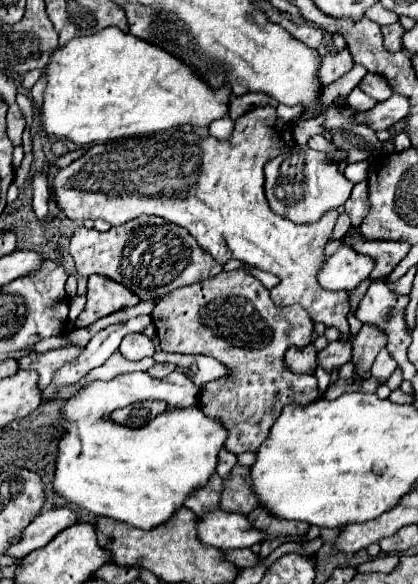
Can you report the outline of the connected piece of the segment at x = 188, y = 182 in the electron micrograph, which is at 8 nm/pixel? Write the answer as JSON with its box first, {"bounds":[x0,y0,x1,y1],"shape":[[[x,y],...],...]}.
{"bounds":[52,106,348,340],"shape":[[[256,106],[234,122],[234,132],[228,140],[198,136],[198,142],[186,142],[184,132],[170,130],[150,136],[112,140],[108,144],[94,144],[78,160],[56,172],[52,182],[52,196],[58,208],[70,220],[102,218],[110,226],[120,226],[148,214],[184,226],[198,240],[198,244],[212,254],[216,262],[226,264],[230,258],[238,258],[250,266],[280,276],[280,284],[270,290],[276,304],[302,304],[314,322],[336,326],[342,332],[342,340],[348,340],[348,292],[324,290],[316,280],[316,272],[320,270],[320,264],[324,260],[324,246],[338,220],[338,212],[330,210],[314,224],[294,224],[292,220],[276,216],[264,196],[264,164],[294,146],[296,140],[292,134],[292,126],[276,116],[276,108]]]}

